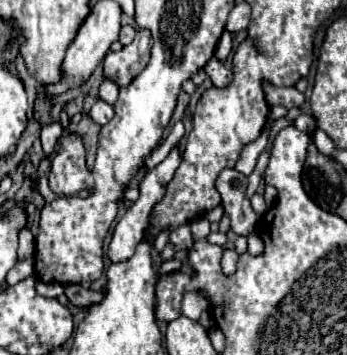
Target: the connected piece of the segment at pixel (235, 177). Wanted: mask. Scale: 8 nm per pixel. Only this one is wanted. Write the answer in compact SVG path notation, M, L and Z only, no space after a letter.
M223 169L215 181L215 187L221 193L225 211L231 217L231 229L237 235L249 235L255 231L259 215L253 211L249 199L245 199L247 177L235 169Z

